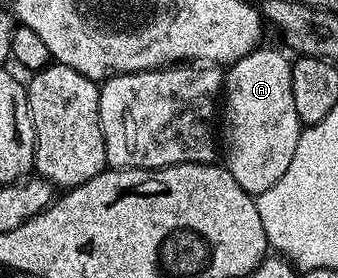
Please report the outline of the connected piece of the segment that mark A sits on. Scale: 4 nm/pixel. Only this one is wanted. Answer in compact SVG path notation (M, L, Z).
M256 49L242 59L236 60L223 75L223 106L219 111L219 147L223 152L223 165L243 185L243 189L256 197L262 195L291 165L291 157L295 154L295 145L299 145L299 137L303 124L299 121L299 113L295 113L295 97L291 94L292 62L284 59L277 51Z

